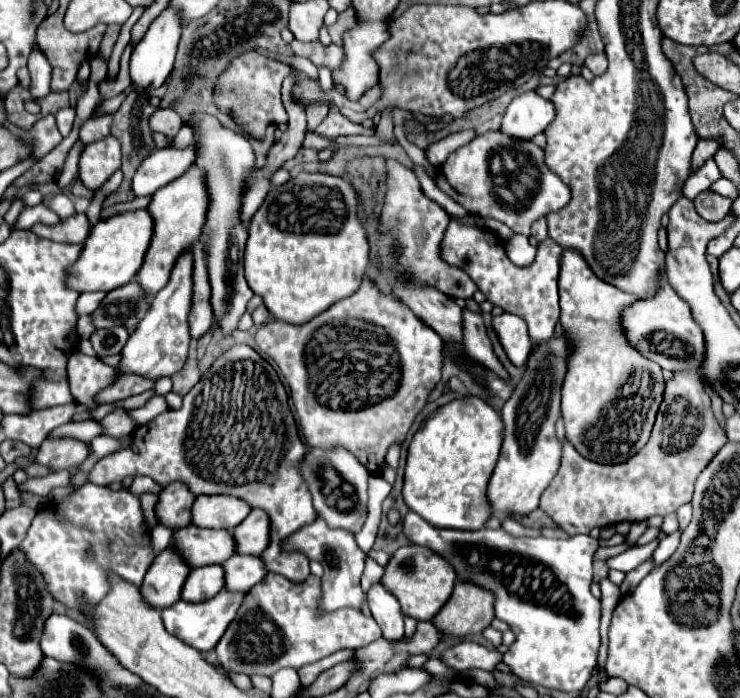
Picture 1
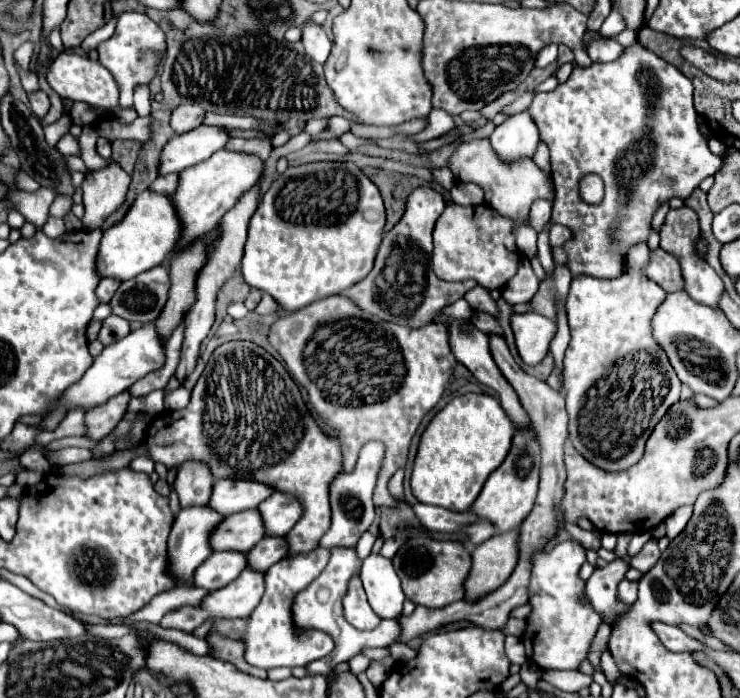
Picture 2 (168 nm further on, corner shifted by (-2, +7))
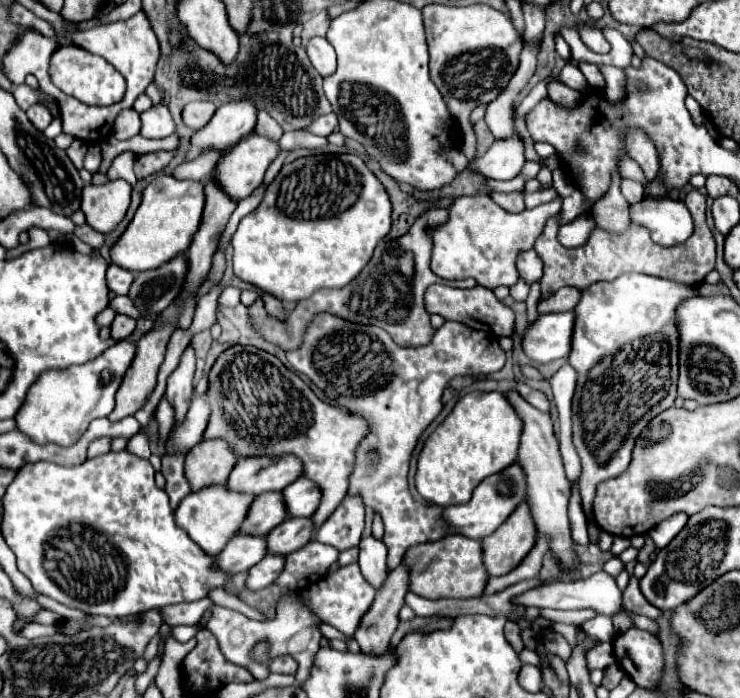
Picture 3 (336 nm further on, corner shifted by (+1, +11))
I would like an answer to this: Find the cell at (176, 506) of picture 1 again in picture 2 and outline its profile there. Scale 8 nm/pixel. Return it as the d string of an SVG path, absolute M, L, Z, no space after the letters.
M183 462L175 480L181 506L185 508L207 504L209 494L213 492L213 482L213 474L209 474L209 466L205 466L205 462Z

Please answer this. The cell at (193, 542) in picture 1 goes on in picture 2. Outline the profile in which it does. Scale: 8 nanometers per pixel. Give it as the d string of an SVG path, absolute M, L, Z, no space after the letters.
M243 510L225 518L213 532L213 550L247 552L261 538L265 538L265 526L259 510Z

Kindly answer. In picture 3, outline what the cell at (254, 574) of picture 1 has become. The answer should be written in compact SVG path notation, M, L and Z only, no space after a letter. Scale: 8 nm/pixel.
M286 518L272 532L266 534L268 554L290 554L302 548L308 540L314 538L310 518Z

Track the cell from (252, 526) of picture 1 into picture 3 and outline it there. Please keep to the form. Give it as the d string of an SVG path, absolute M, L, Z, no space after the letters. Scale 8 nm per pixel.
M298 478L290 486L282 490L284 506L288 518L310 518L310 514L318 508L320 490L308 478Z

